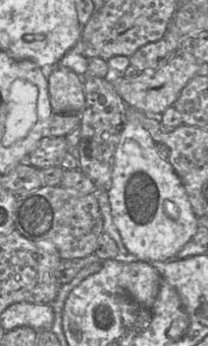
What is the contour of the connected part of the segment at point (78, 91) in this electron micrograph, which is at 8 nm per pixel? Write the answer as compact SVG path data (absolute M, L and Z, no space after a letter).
M58 64L52 68L48 85L53 113L82 114L86 103L82 77Z

